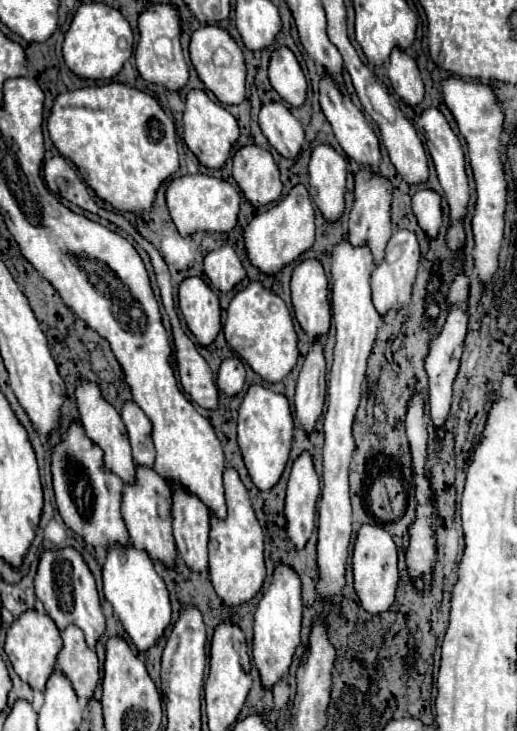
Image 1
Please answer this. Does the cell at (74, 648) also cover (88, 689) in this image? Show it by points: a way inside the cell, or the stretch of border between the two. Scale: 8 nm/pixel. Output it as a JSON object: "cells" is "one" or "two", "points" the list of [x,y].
{"cells":"one","points":[[89,668]]}

